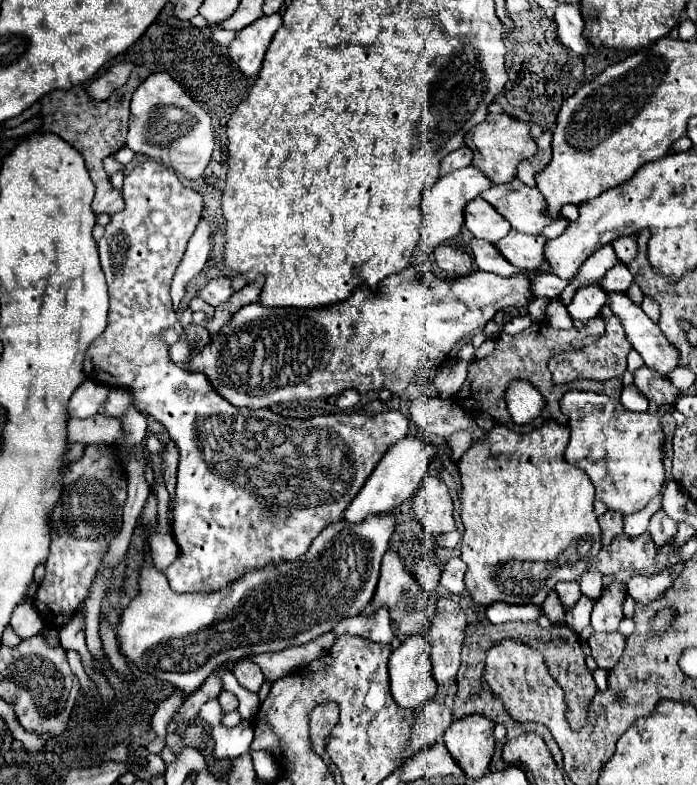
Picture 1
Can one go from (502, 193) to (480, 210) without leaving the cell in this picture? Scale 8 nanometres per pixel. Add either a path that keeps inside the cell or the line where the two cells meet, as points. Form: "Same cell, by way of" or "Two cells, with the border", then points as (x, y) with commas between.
Two cells, with the border (480, 197), (489, 202), (505, 220), (508, 220), (512, 229)

